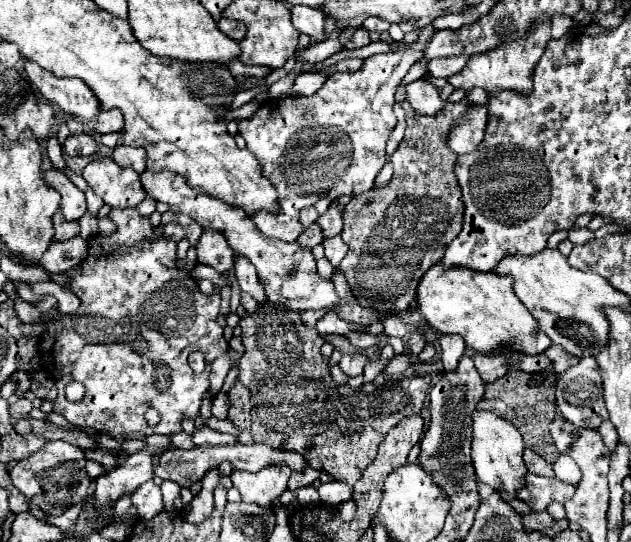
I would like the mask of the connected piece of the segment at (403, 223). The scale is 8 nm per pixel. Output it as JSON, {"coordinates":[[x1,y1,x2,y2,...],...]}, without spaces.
{"coordinates":[[464,98,460,102,444,102,442,110,434,116,406,116,406,136,390,156,390,164,394,174,386,186,376,186,372,192,364,192,360,196,352,196,348,208,344,208,344,230,342,240,350,246,348,254,340,262,340,270,344,272,348,286,362,308,374,310,396,310,404,312,412,300,416,300,418,284,424,272,440,262,444,248,448,242,458,236,464,218,464,202,458,180,454,176,456,154,444,144,444,136,452,124,452,120,460,118,468,112,472,104]]}

